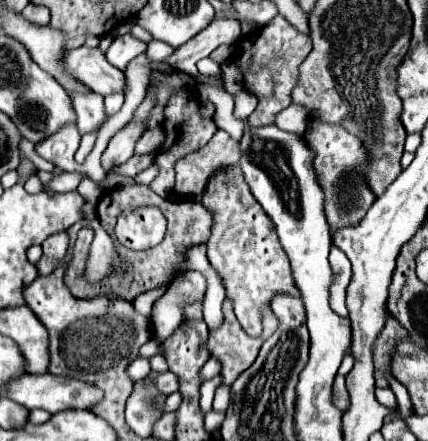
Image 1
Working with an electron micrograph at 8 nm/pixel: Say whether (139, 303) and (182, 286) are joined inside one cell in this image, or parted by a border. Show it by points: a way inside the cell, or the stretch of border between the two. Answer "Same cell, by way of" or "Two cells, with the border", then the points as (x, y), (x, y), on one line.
Two cells, with the border (149, 317), (152, 314), (152, 307), (154, 306), (154, 303), (165, 294), (170, 285)

